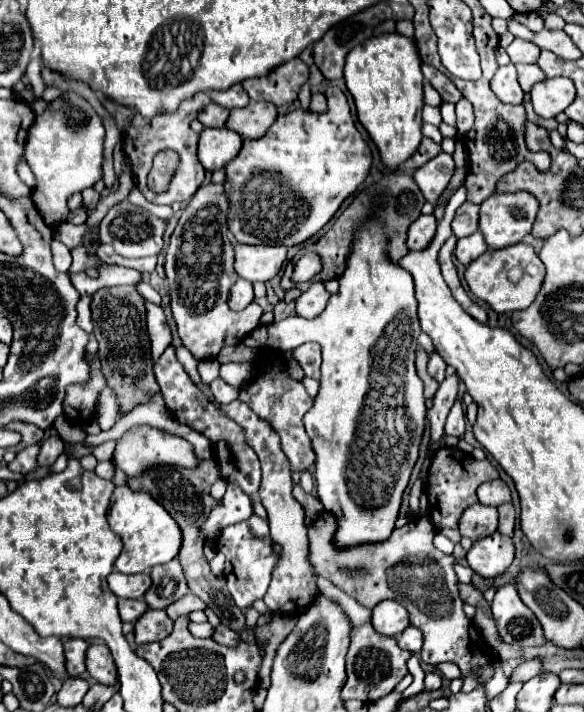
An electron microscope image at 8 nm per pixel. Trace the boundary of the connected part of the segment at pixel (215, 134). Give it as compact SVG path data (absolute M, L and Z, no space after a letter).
M226 127L204 129L198 141L198 161L206 171L222 169L232 157L236 157L240 145L242 145L240 135Z

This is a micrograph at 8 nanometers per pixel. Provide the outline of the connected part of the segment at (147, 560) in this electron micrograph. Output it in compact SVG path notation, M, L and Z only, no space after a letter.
M128 485L116 487L112 493L112 503L108 510L108 523L116 535L120 535L124 549L116 559L114 567L120 573L142 573L148 567L164 565L174 559L182 547L182 533L176 521L172 521L170 513L158 505L148 493L132 491Z

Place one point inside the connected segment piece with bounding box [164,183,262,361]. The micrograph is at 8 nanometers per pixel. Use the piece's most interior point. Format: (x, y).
(199, 266)

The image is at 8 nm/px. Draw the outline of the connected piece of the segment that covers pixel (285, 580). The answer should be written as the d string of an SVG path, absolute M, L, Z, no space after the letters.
M238 399L228 405L218 405L218 409L244 429L248 445L256 451L256 455L262 463L262 485L260 485L258 497L268 511L270 537L272 537L274 543L278 543L282 547L280 557L278 557L278 561L272 569L272 583L270 583L270 587L264 595L264 603L272 613L300 615L312 603L312 599L318 595L316 585L314 585L316 573L312 571L312 567L308 565L308 559L306 559L308 537L306 537L306 525L304 525L304 509L292 497L292 475L290 475L288 459L284 457L284 453L280 449L280 437L276 435L276 431L266 421L256 417L248 409L248 405L244 405Z

